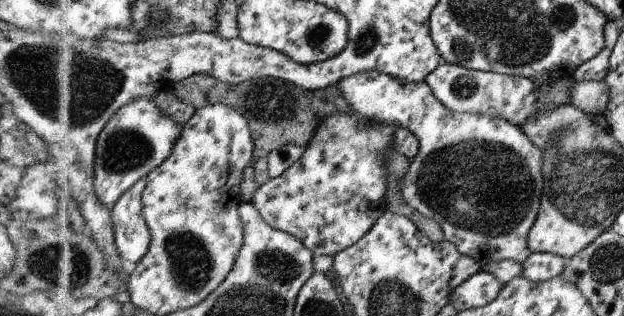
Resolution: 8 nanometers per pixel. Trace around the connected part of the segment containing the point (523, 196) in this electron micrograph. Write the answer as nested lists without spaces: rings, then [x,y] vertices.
[[[376,71],[358,72],[358,74],[352,74],[348,78],[340,80],[337,85],[337,89],[342,94],[342,99],[346,99],[346,102],[351,106],[353,110],[356,110],[358,114],[362,114],[364,118],[369,120],[376,120],[382,125],[394,124],[398,127],[402,127],[410,130],[416,138],[418,138],[419,151],[418,154],[411,160],[410,168],[408,168],[408,174],[404,176],[404,180],[400,182],[400,188],[402,188],[402,198],[410,208],[414,208],[422,216],[426,218],[432,218],[436,220],[441,226],[444,238],[446,241],[451,241],[458,246],[461,253],[466,256],[471,256],[477,261],[486,266],[489,262],[498,262],[501,260],[514,260],[516,262],[524,262],[531,255],[531,250],[528,245],[528,237],[530,229],[538,216],[540,210],[540,200],[542,198],[542,192],[544,189],[545,178],[543,175],[543,152],[540,147],[537,146],[531,137],[523,131],[523,129],[515,124],[510,124],[502,118],[490,118],[488,114],[468,114],[461,112],[452,112],[448,110],[447,106],[444,106],[439,100],[436,100],[432,87],[424,82],[400,82],[398,78],[392,78],[388,74]]]

